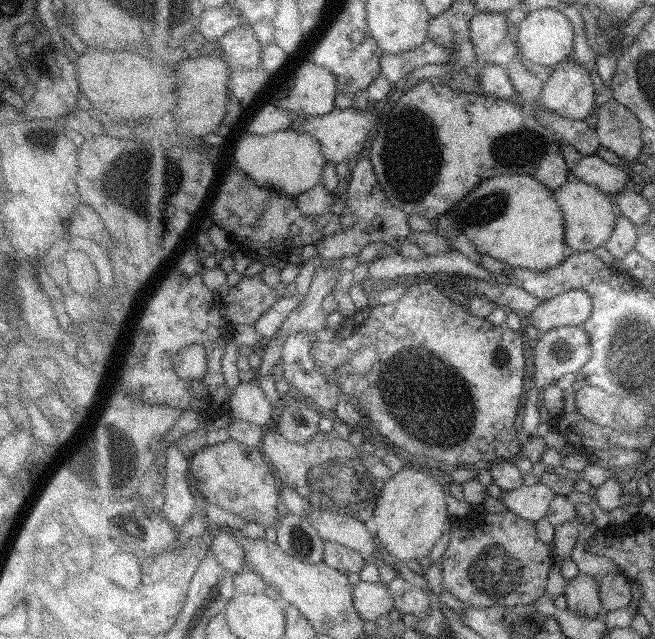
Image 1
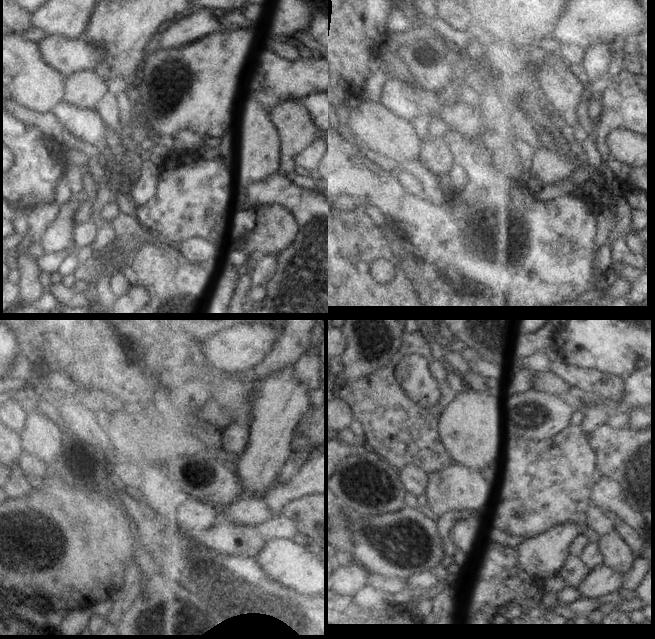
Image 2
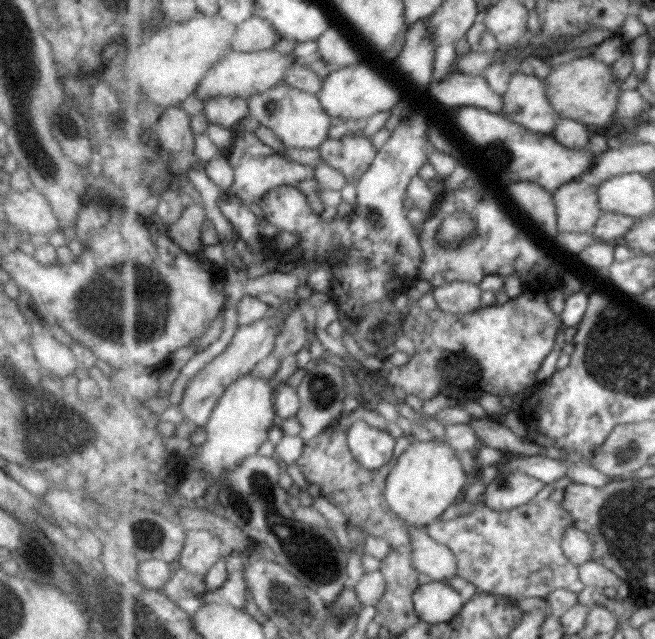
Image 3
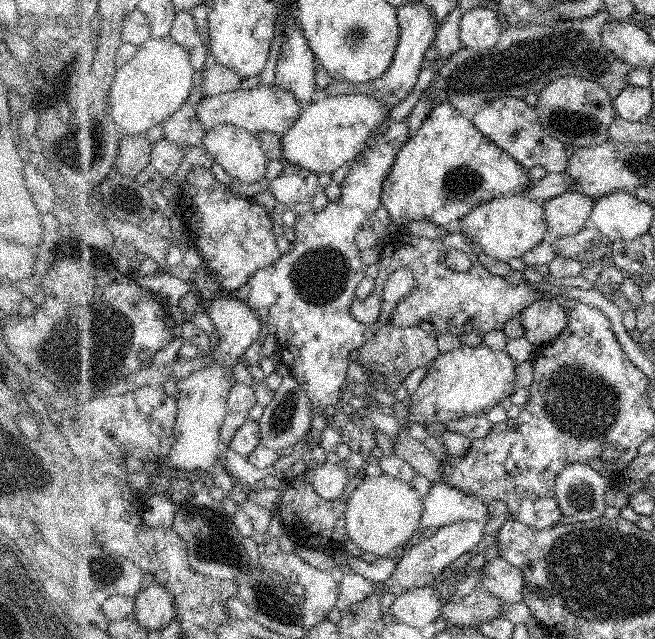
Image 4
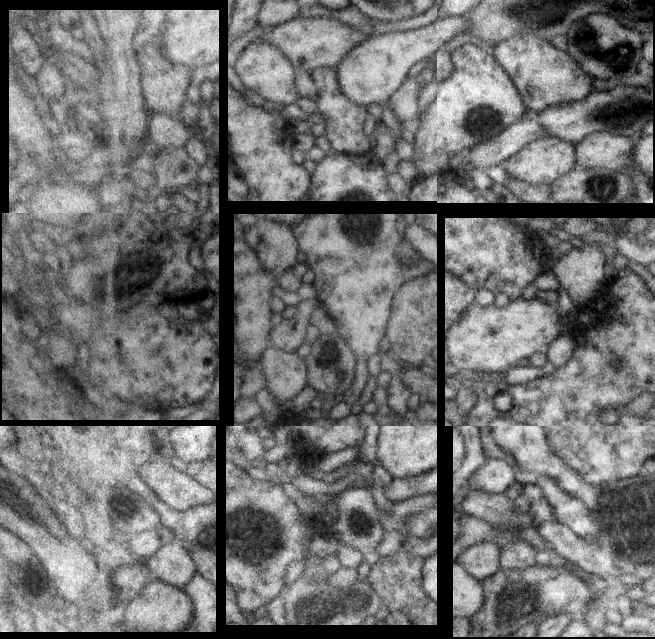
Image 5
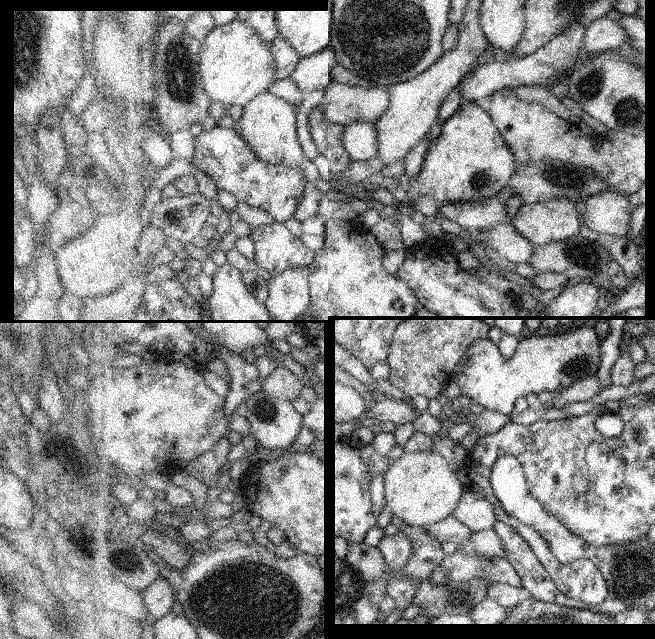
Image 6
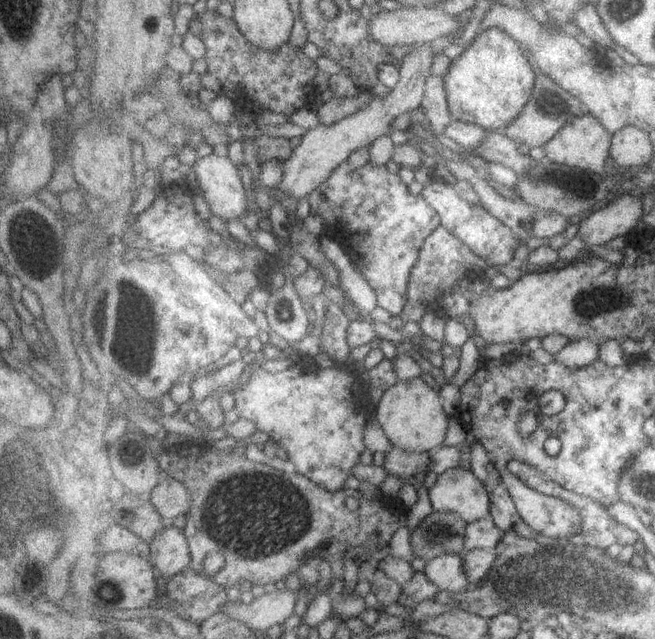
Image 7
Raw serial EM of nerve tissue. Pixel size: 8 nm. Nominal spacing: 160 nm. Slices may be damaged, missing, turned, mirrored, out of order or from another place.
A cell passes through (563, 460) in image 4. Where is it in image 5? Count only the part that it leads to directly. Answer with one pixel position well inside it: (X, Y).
(625, 347)

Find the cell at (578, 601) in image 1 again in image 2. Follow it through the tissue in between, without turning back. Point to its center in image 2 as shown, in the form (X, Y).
(617, 553)

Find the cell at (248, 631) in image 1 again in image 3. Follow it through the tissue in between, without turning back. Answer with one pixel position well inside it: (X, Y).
(227, 628)

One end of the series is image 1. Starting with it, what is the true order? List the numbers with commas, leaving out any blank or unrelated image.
1, 2, 3, 4, 5, 6, 7

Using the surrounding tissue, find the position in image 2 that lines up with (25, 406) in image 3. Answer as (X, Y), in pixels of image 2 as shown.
(73, 339)

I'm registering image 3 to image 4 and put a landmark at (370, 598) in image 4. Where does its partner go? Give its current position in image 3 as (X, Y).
(413, 558)

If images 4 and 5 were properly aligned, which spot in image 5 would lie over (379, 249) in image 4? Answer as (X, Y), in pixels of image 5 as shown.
(412, 185)

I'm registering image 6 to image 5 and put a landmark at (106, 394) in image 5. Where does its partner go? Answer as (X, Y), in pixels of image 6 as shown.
(101, 451)

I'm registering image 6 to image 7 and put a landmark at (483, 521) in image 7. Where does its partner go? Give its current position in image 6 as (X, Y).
(500, 581)

